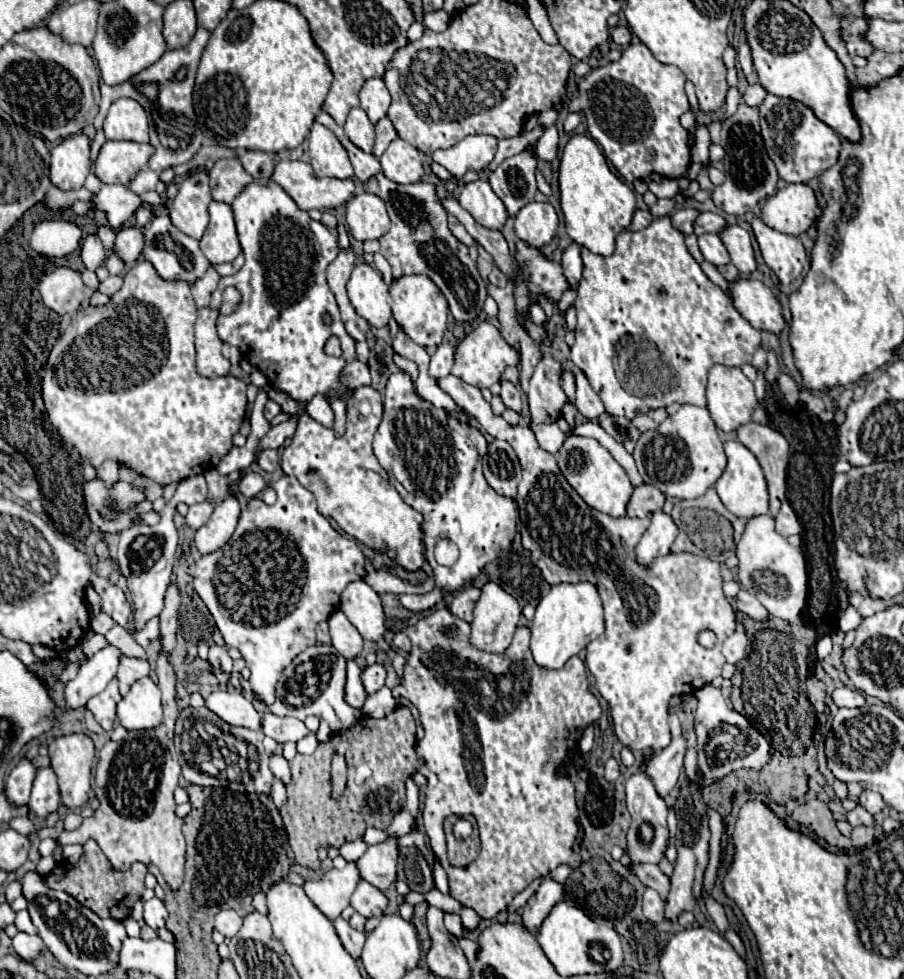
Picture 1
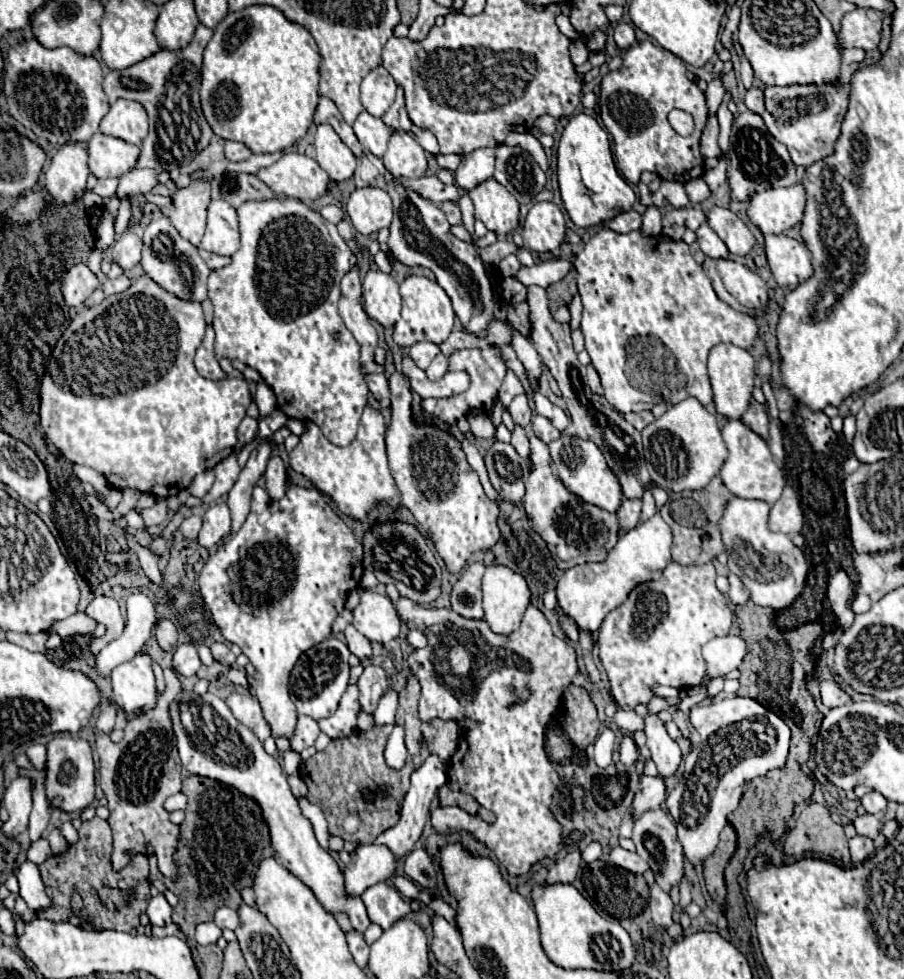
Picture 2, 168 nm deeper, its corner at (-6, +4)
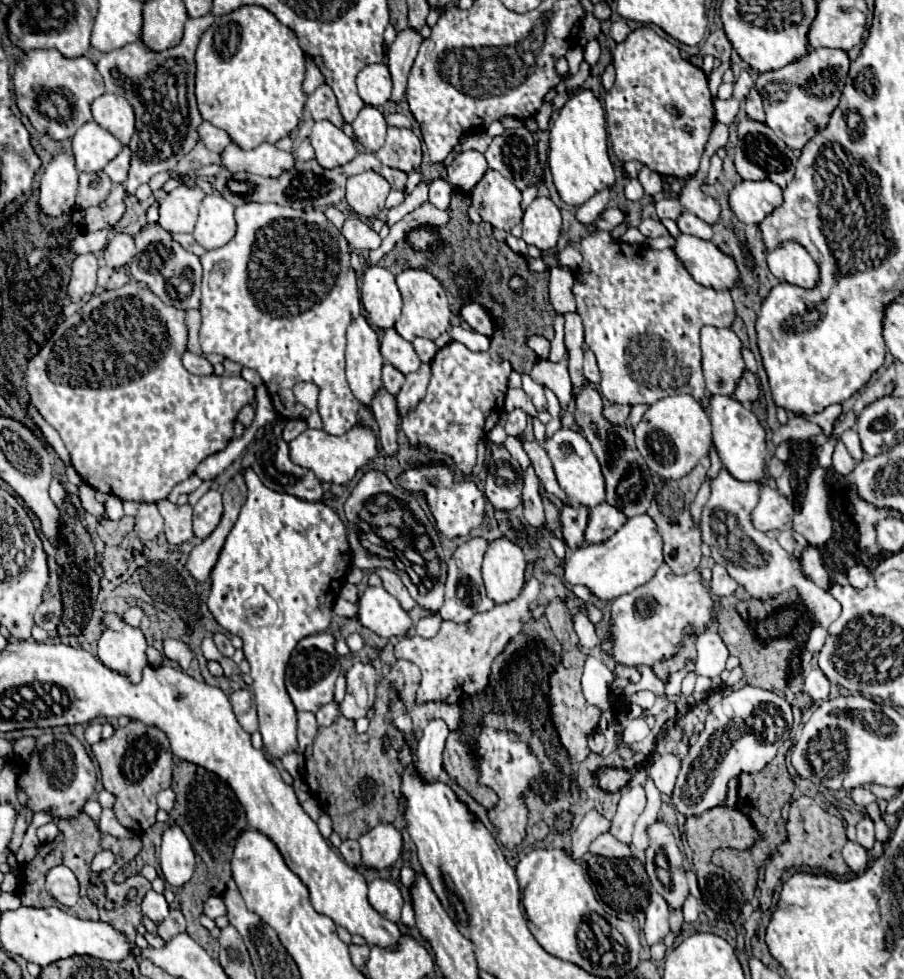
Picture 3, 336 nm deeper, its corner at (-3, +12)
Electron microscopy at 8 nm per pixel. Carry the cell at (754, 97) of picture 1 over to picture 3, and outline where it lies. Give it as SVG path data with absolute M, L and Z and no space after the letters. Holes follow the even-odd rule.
M756 88L750 90L750 94L746 96L746 114L750 120L756 120L756 122L766 122L764 120L764 108L762 108L762 98L758 94Z

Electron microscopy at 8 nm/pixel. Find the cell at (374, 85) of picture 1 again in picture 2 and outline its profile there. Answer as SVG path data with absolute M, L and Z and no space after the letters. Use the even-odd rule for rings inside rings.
M379 66L377 70L371 70L361 82L361 104L369 114L381 118L393 104L395 92L397 84L393 76L383 66Z

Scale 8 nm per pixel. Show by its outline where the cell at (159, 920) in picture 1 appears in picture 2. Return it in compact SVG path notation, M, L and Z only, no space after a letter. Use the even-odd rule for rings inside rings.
M157 894L155 898L151 898L149 906L147 906L147 916L151 920L153 926L167 926L171 924L171 904L165 900L163 894Z

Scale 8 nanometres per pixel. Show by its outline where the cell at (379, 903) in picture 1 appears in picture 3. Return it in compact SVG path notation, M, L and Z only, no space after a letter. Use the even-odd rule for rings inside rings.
M382 878L372 880L368 884L368 900L374 906L374 910L380 912L390 922L400 920L400 910L402 910L404 900L398 886L392 884L390 880L382 880Z

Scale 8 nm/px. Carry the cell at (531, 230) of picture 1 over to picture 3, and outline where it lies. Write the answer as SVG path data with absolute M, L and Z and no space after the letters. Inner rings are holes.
M536 198L526 210L522 220L522 240L548 252L556 248L562 216L558 206L550 198Z

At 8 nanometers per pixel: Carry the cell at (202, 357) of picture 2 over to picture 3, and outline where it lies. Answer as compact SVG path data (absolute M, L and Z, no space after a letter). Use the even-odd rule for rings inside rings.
M186 352L186 354L182 356L182 364L184 364L184 368L186 368L188 372L192 372L192 374L196 374L196 376L206 376L206 374L210 374L210 362L208 362L206 358L202 358L202 356L192 354L192 352Z

